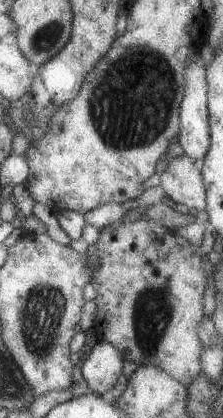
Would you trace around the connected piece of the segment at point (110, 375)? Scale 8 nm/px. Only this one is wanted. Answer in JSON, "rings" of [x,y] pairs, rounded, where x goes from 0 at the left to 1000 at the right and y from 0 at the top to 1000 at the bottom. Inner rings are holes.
{"rings":[[[444,816],[372,866],[372,902],[395,931],[466,943],[520,923],[561,885],[556,852],[493,818]]]}

